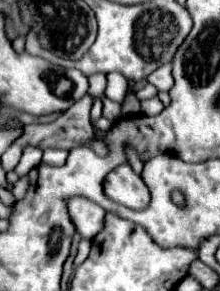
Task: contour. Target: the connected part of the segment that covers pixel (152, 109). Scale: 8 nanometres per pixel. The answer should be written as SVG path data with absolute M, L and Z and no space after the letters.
M156 96L149 100L140 102L140 112L146 116L155 116L164 109L163 103Z

